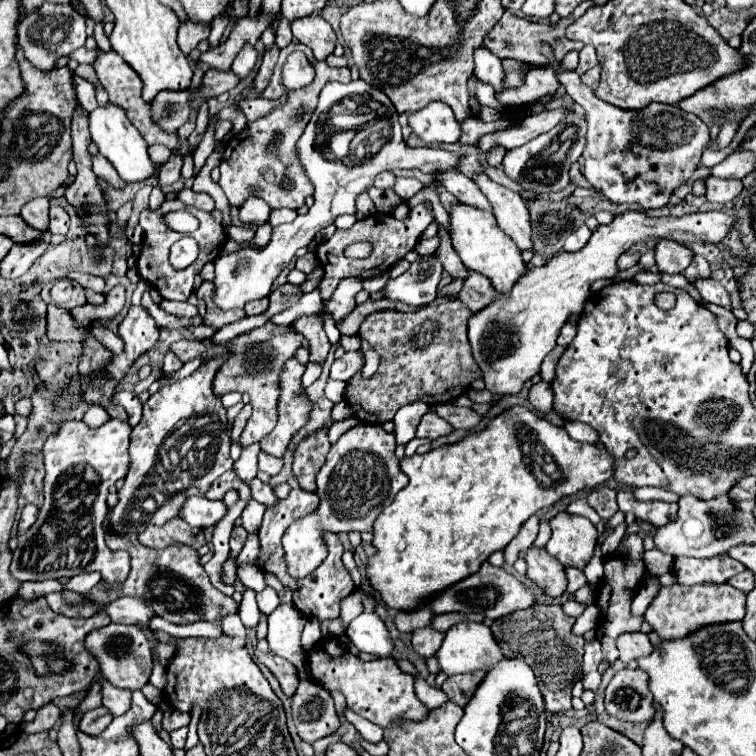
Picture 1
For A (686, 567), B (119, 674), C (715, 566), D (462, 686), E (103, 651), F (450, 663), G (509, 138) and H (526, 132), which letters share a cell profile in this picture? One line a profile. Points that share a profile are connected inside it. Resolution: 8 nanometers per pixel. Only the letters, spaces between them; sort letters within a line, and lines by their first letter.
A C
B E
D
F
G H

